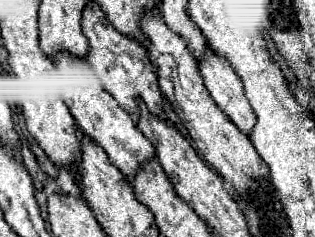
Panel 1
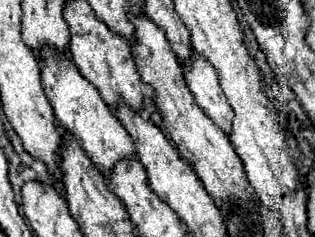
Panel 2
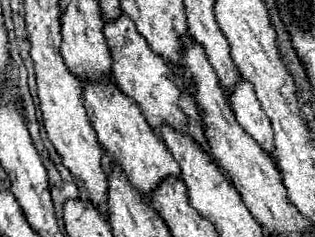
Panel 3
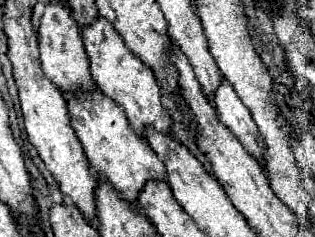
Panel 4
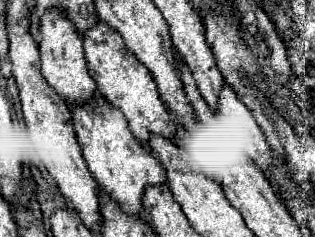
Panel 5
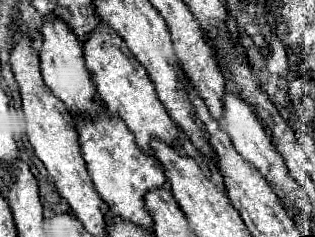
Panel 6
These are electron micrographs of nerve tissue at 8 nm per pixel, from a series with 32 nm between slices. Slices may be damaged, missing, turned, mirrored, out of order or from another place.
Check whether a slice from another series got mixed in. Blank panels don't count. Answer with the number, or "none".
none

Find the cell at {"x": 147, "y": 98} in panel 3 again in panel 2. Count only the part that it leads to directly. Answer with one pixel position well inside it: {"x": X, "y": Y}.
{"x": 105, "y": 57}

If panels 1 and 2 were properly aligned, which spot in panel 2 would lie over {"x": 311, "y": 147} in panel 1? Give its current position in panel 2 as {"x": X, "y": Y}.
{"x": 288, "y": 144}

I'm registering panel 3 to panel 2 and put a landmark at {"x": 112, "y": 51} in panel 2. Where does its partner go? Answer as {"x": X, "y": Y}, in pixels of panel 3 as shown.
{"x": 152, "y": 65}

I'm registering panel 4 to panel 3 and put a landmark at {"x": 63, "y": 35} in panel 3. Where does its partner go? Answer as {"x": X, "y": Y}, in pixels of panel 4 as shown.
{"x": 40, "y": 37}

